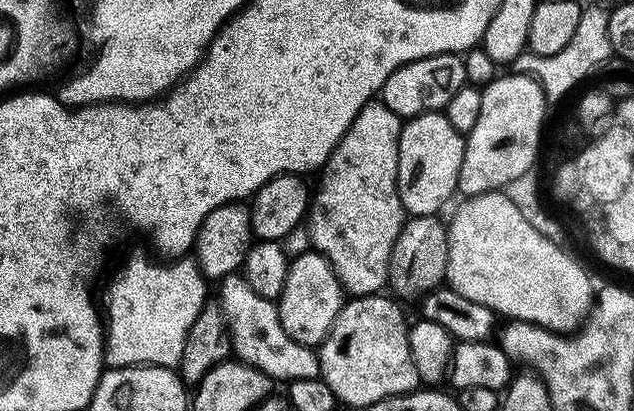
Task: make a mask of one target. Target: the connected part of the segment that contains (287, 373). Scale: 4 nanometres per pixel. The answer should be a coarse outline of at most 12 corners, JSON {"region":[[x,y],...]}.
{"region":[[239,273],[222,280],[233,351],[272,381],[320,378],[278,306]]}

